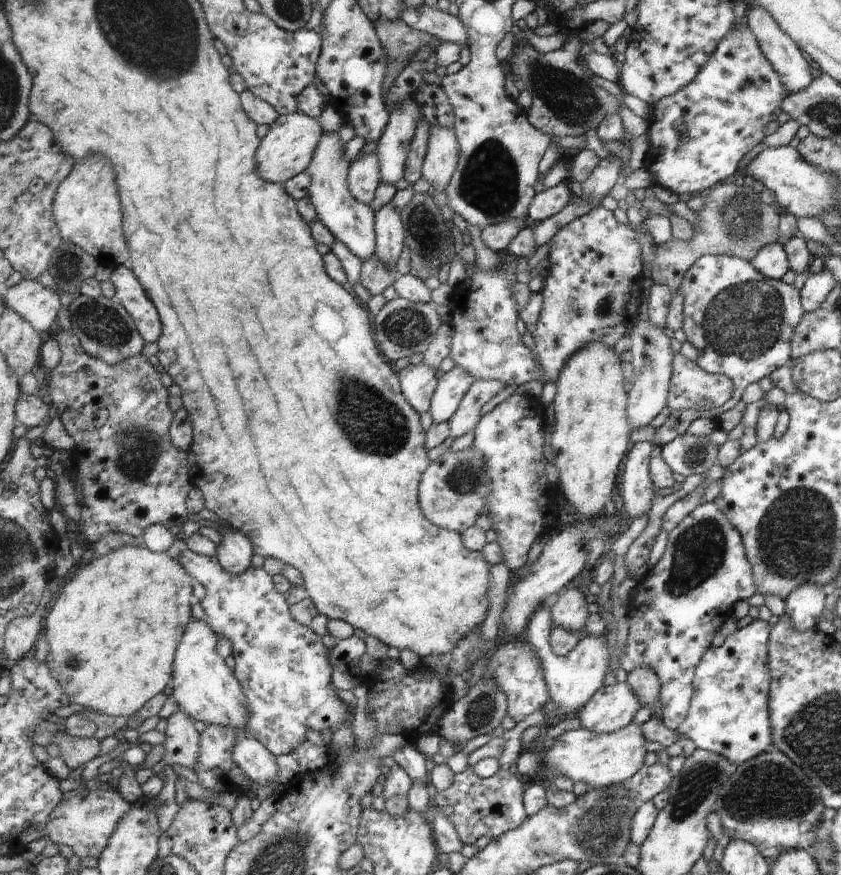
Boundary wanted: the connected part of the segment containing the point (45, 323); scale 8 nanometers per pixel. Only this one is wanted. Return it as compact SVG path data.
M26 279L5 291L7 306L24 316L40 333L46 332L58 321L62 309L60 294L40 282Z

